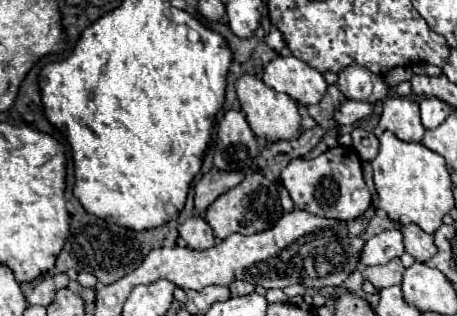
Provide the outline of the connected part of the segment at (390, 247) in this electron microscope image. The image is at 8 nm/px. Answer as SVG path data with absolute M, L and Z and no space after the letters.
M400 229L384 231L370 237L362 249L362 263L364 265L386 265L394 257L404 253L404 235Z

